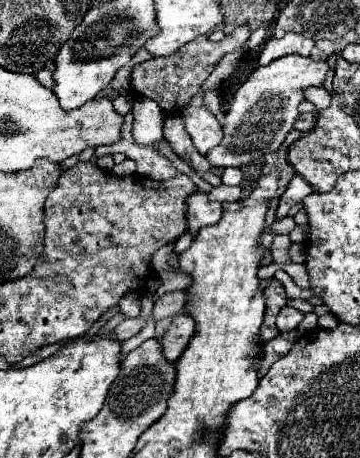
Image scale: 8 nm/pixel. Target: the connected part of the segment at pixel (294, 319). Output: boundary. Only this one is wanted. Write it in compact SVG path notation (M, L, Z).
M287 305L287 307L283 307L283 309L279 311L279 317L277 317L277 329L279 329L281 333L293 331L301 321L303 321L303 313Z

